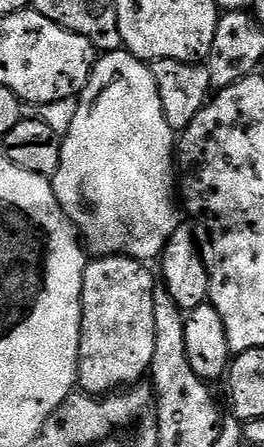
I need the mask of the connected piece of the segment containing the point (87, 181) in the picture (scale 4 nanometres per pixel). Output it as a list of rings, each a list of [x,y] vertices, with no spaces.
[[[126,49],[118,51],[108,51],[96,62],[95,68],[91,71],[91,76],[87,86],[83,88],[78,96],[79,108],[77,117],[73,117],[73,125],[69,125],[66,135],[61,139],[61,161],[57,165],[55,174],[50,176],[51,188],[55,191],[55,196],[61,209],[70,219],[75,230],[79,232],[82,242],[86,244],[92,252],[104,255],[130,255],[132,259],[140,261],[158,260],[162,256],[163,250],[167,248],[167,243],[173,237],[177,226],[175,219],[175,203],[177,207],[177,135],[172,131],[169,121],[165,121],[165,109],[161,109],[161,93],[157,93],[157,81],[153,77],[150,66],[135,55],[130,55]]]

